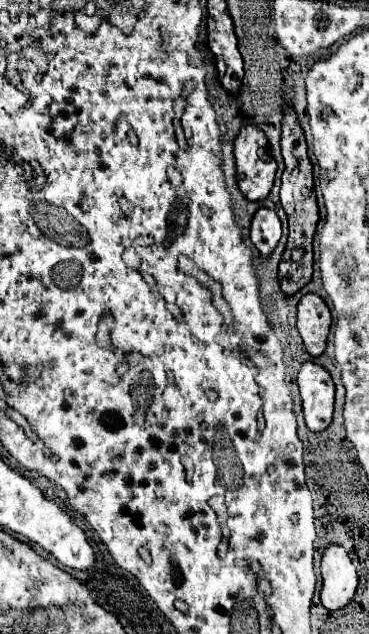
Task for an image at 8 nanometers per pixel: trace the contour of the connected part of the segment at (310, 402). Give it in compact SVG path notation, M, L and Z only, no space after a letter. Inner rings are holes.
M306 361L298 371L298 387L306 427L310 431L324 431L332 423L334 411L334 383L326 369Z

